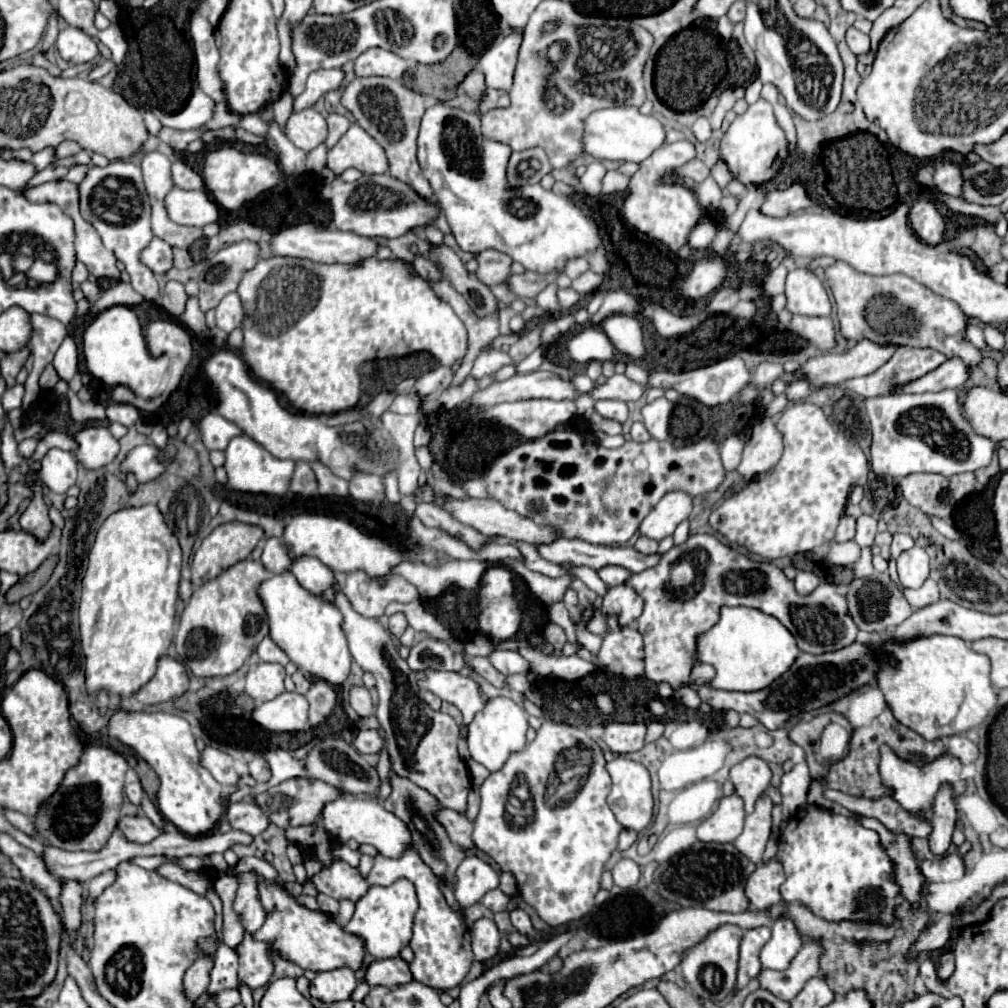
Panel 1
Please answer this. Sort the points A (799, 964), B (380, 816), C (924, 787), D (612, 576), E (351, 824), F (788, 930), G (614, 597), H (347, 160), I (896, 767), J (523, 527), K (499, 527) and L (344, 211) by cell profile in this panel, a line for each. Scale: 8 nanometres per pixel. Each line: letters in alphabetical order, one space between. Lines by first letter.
A
B E
C I
D
F
G
H
J K
L

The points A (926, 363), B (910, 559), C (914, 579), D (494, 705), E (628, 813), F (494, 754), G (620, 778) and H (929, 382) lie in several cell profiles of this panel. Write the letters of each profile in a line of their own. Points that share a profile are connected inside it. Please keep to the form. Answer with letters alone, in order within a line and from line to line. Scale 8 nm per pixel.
A
B C
D F
E G
H

